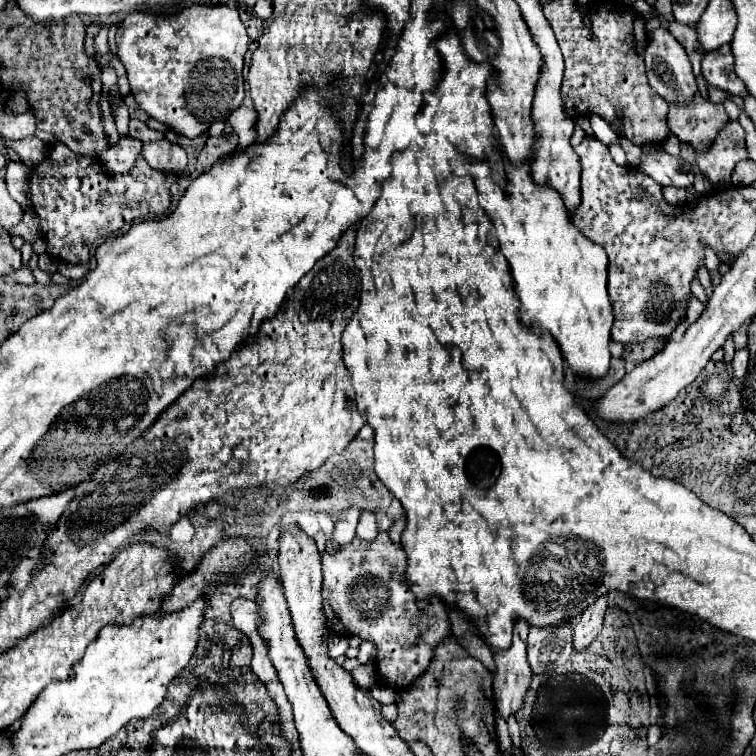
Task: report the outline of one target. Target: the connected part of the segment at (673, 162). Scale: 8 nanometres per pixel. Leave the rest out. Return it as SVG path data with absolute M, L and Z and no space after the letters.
M643 148L641 170L661 186L681 186L687 190L691 190L695 178L693 170L685 168L683 158L657 148Z

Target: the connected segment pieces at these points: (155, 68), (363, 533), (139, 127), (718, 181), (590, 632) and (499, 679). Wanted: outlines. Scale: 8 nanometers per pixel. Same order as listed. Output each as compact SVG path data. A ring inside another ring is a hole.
M235 2L227 4L191 4L175 14L127 14L117 30L117 58L127 68L131 94L137 104L155 120L169 124L177 134L197 138L209 130L213 122L223 122L243 102L243 58L249 36L241 24Z
M361 512L361 518L359 518L359 526L357 526L357 536L361 540L375 540L377 536L377 524L375 524L375 514L373 512Z
M129 120L129 132L133 138L141 140L141 142L151 142L151 140L163 140L165 134L163 132L157 132L157 130L151 130L145 122L141 120Z
M729 120L719 130L713 148L705 152L705 156L697 156L697 170L705 174L715 186L729 186L735 164L747 158L745 132L739 122Z
M607 596L597 600L593 606L585 608L581 618L577 618L577 624L573 626L573 646L575 650L585 650L601 632L603 628L603 616L607 610Z
M519 620L513 630L513 646L495 654L497 672L493 676L493 692L497 714L503 720L509 720L523 708L533 678L533 672L527 664L527 632L527 622Z

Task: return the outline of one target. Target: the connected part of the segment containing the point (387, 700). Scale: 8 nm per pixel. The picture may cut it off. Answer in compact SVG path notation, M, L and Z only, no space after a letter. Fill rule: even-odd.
M371 688L371 694L381 702L381 704L393 704L397 694L391 688Z

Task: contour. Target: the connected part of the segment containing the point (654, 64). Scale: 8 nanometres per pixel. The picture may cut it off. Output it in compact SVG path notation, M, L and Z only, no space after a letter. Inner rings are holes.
M659 26L653 32L649 32L649 40L645 48L645 66L647 66L647 78L651 88L667 102L689 100L689 96L697 92L697 82L691 70L691 62L685 54L685 48L673 38L673 34L665 26Z

